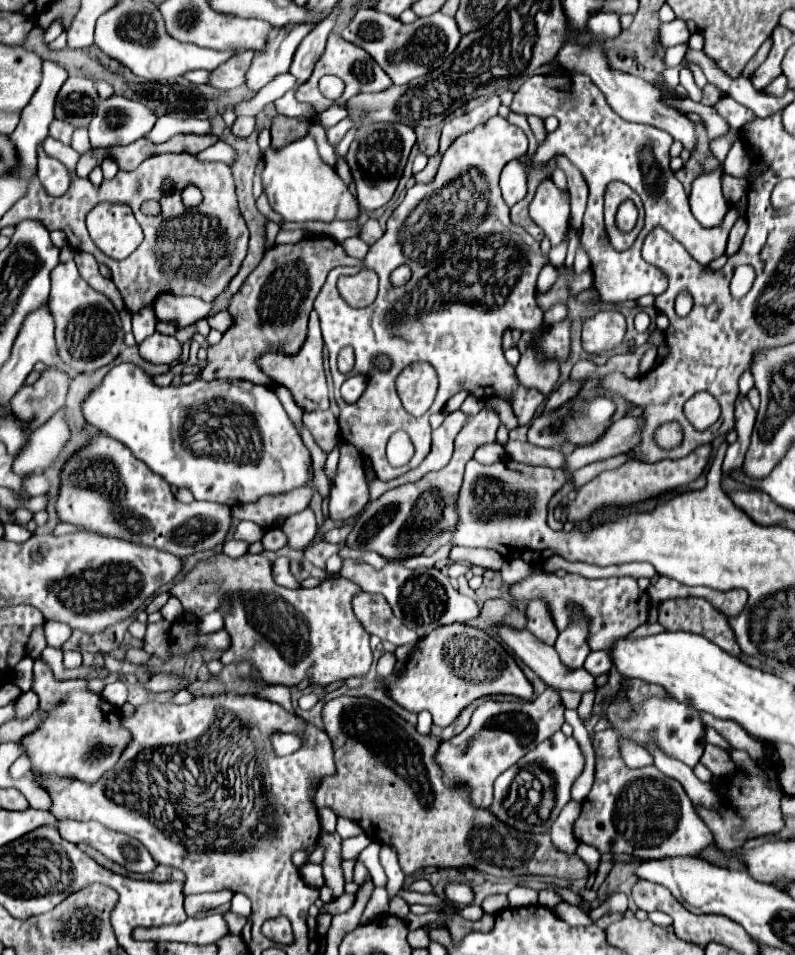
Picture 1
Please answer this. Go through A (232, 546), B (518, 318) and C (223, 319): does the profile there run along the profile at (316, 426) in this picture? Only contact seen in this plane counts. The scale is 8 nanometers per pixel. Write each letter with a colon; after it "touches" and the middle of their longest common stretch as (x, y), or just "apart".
A: apart
B: touches (338, 427)
C: apart

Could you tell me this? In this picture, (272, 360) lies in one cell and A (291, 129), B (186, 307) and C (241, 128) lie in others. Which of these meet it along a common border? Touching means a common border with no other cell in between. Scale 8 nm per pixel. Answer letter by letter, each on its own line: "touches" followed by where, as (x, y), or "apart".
A: apart
B: apart
C: apart

